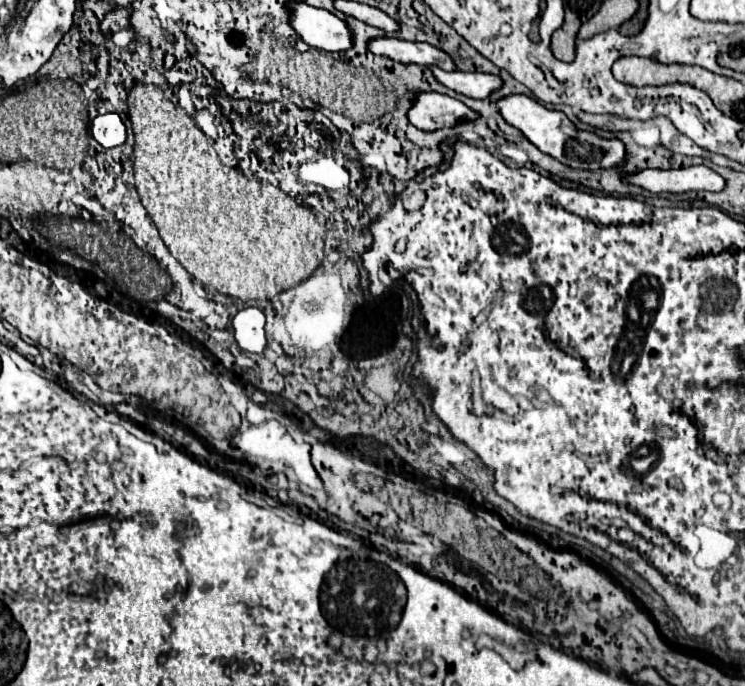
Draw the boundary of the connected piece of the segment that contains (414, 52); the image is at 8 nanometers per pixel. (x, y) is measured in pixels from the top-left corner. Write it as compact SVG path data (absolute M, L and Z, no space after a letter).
M383 37L383 39L373 39L369 43L369 49L375 55L385 55L385 57L405 63L405 65L409 65L409 63L415 63L421 67L435 65L445 71L453 71L453 69L457 71L455 61L445 51L441 51L429 43L411 43L411 41Z

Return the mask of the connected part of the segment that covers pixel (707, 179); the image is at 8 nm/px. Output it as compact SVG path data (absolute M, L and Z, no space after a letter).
M695 165L695 167L685 167L685 169L671 169L671 171L661 171L661 169L645 169L637 175L627 177L629 183L635 183L651 193L685 193L685 191L723 191L725 189L725 179L711 171L707 165Z

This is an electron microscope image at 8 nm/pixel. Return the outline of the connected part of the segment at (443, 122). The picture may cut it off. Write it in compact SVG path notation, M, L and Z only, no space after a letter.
M421 93L409 111L409 121L421 131L437 131L455 127L463 121L475 121L477 111L471 111L463 101L441 93Z

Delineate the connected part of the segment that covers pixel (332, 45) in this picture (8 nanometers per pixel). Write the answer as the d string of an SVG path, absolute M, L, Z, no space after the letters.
M289 3L291 25L301 39L321 51L349 51L353 47L353 33L349 25L337 15L311 7L307 3Z

